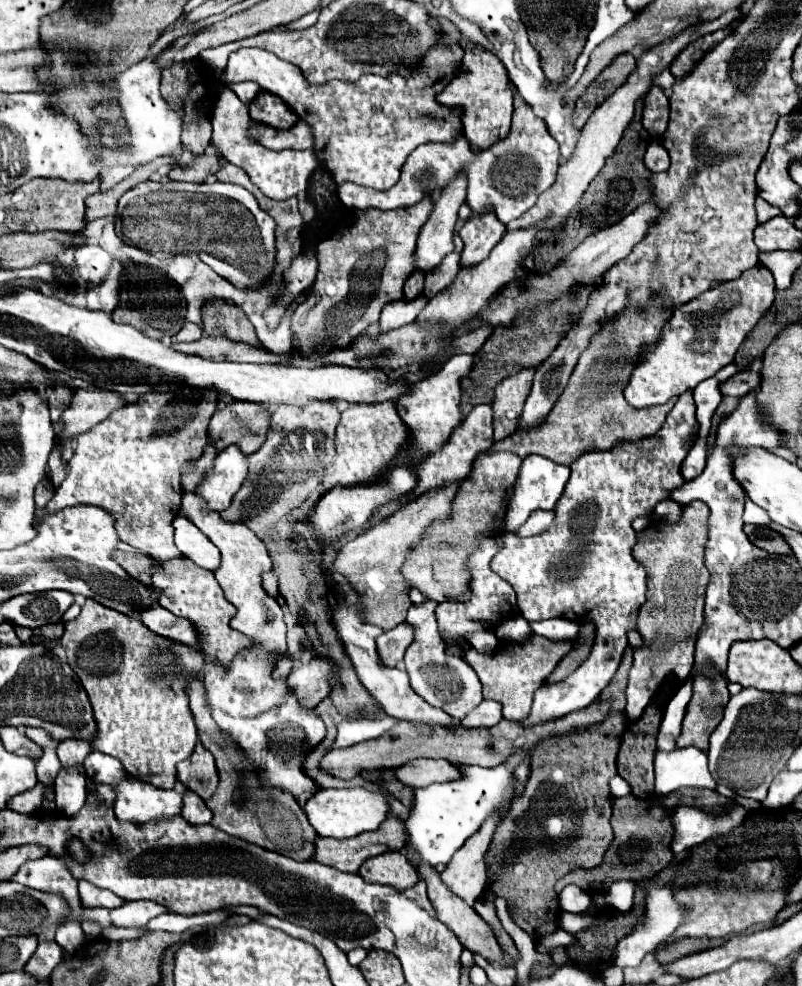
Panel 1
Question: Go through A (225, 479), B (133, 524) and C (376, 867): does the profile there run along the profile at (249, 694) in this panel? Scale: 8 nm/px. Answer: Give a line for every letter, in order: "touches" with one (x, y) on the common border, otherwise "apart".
A: touches (205, 504)
B: touches (181, 502)
C: apart

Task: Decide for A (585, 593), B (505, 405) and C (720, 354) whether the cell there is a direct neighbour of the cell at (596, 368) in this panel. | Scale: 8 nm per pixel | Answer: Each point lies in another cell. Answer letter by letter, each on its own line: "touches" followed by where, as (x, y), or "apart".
A: touches (630, 439)
B: touches (506, 438)
C: touches (638, 363)

